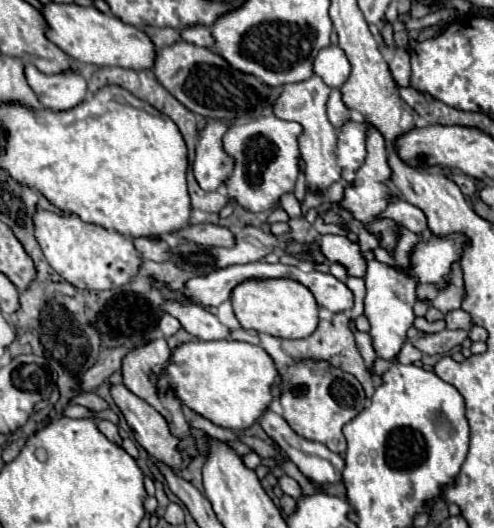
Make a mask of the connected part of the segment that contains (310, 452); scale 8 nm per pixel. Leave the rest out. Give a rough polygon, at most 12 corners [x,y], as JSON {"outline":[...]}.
{"outline":[[282,416],[260,426],[316,484],[342,482],[344,458],[298,436]]}

